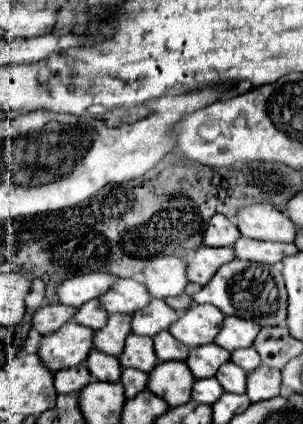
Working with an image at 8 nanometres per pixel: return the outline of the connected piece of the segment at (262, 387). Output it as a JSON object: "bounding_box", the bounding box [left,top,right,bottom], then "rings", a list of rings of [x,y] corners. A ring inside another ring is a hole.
{"bounding_box":[247,365,281,403],"rings":[[[259,365],[253,373],[247,375],[247,395],[253,403],[277,397],[279,387],[281,387],[281,371],[279,369]]]}

